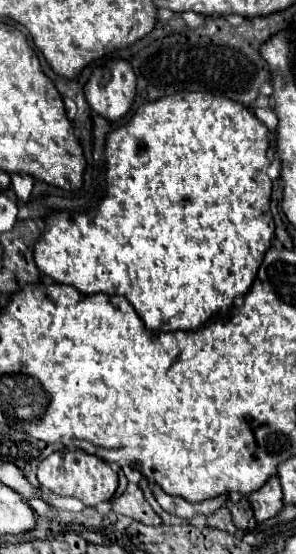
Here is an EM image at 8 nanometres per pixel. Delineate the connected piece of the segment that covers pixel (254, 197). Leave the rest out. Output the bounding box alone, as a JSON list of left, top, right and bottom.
[34,92,274,332]

